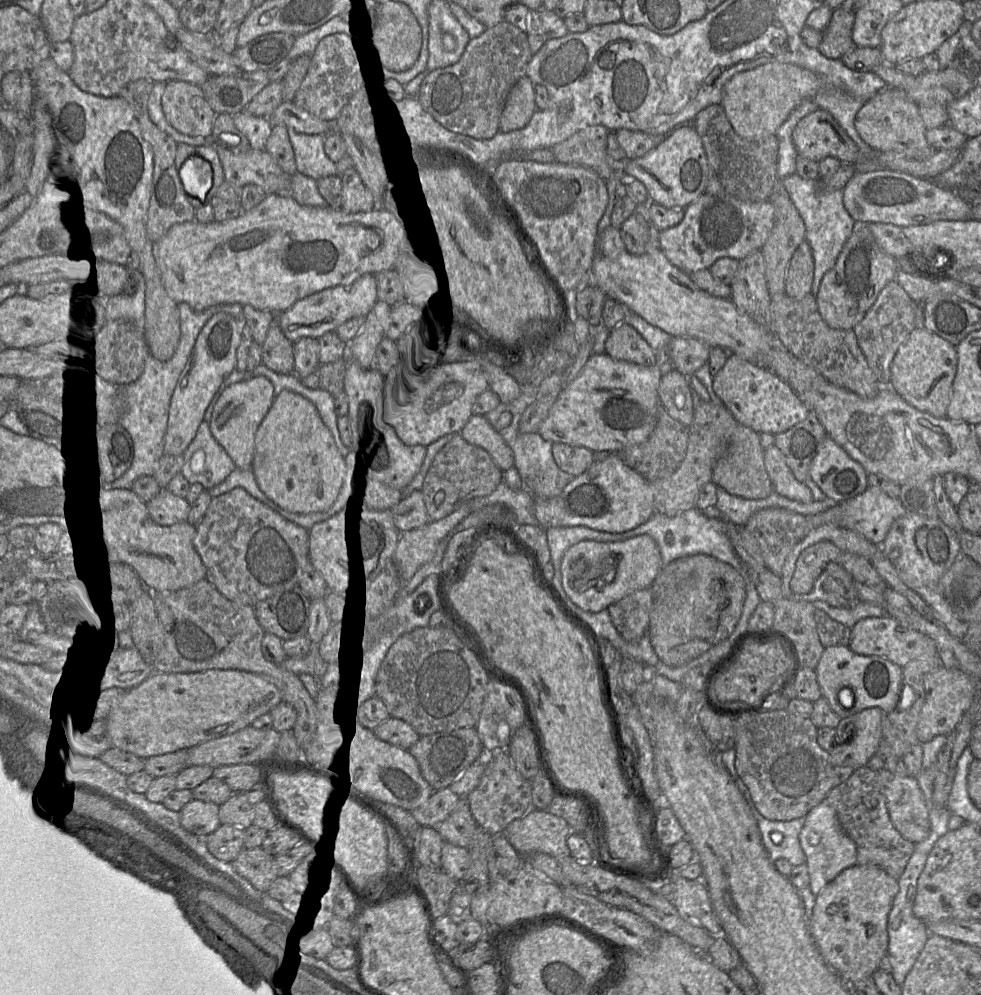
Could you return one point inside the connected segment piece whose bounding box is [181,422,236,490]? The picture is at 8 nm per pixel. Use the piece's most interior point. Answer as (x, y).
(206, 462)

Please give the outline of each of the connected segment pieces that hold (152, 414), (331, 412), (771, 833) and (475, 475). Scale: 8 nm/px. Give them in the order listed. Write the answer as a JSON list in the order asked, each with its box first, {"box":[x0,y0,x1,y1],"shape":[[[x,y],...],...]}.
[{"box":[110,303,243,489],"shape":[[[187,303],[177,304],[180,320],[180,339],[174,355],[165,362],[154,358],[148,349],[142,374],[125,387],[125,412],[118,420],[128,431],[134,446],[134,456],[129,468],[119,477],[110,479],[115,488],[131,489],[133,482],[145,475],[152,475],[164,455],[164,438],[167,431],[170,401],[177,381],[191,355],[198,334],[205,323],[216,313],[223,312],[238,319],[243,306],[238,303],[217,304],[201,311],[192,309]]]},{"box":[301,389,349,458],"shape":[[[321,389],[301,391],[302,396],[315,406],[323,424],[328,428],[339,453],[345,458],[349,450],[342,444],[337,427],[337,415],[335,413],[334,398]]]},{"box":[749,806,806,867],"shape":[[[749,806],[761,832],[762,843],[772,862],[786,859],[795,867],[806,861],[799,834],[805,823],[805,817],[790,821],[772,821],[763,817],[755,806]]]},{"box":[421,433,502,521],"shape":[[[460,433],[454,435],[436,454],[423,481],[421,492],[429,521],[439,521],[458,509],[462,503],[490,495],[502,482],[502,473],[486,450],[470,444]]]}]

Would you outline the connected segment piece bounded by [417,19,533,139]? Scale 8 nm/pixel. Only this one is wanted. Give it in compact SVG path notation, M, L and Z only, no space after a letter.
M503 19L495 26L486 28L478 37L470 38L456 63L428 72L417 92L418 99L424 109L448 130L475 139L492 138L499 131L506 98L516 82L526 75L532 56L526 32Z

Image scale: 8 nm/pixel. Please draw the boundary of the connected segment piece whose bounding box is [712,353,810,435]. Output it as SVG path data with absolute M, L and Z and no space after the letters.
M735 353L727 358L725 365L713 378L712 388L740 425L758 433L776 435L785 432L803 421L810 411L781 378Z

